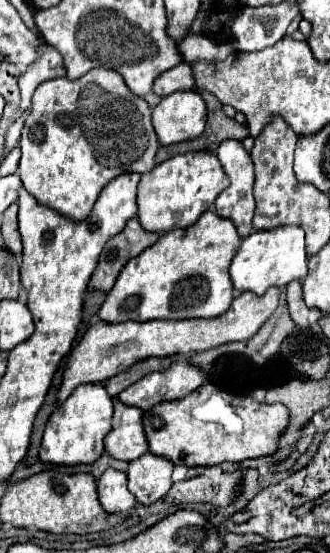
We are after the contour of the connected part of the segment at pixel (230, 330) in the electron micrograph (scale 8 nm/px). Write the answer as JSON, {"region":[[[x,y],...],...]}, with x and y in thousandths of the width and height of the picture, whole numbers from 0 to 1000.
{"region":[[[818,519],[794,541],[782,533],[727,530],[697,559],[648,577],[576,577],[576,580],[539,580],[539,584],[491,584],[491,580],[455,580],[455,584],[285,584],[273,595],[255,602],[242,620],[218,631],[200,667],[188,678],[188,696],[176,707],[176,729],[200,725],[212,711],[248,696],[248,693],[315,693],[333,682],[382,671],[406,656],[448,649],[448,646],[558,646],[576,649],[588,638],[630,635],[642,627],[703,620],[703,617],[745,617],[758,613],[794,588],[800,580],[836,562],[842,555],[842,523]]]}

